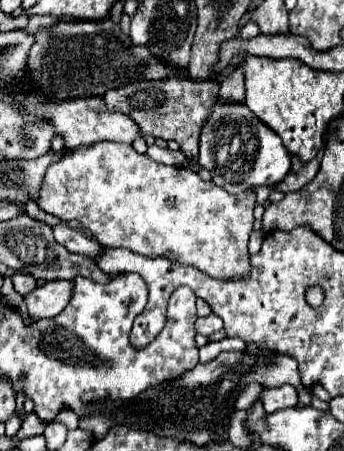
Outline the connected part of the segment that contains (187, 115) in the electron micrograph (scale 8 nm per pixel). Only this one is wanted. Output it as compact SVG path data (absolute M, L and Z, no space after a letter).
M169 78L169 80L153 80L153 82L135 82L131 86L109 90L105 94L105 104L107 104L107 110L123 112L131 116L139 124L141 134L151 134L155 138L179 142L185 156L195 162L197 160L197 130L201 130L201 122L205 120L205 114L209 114L209 106L213 106L213 100L217 100L217 92L219 92L219 84L213 80L203 82L203 80L187 80L187 78Z

